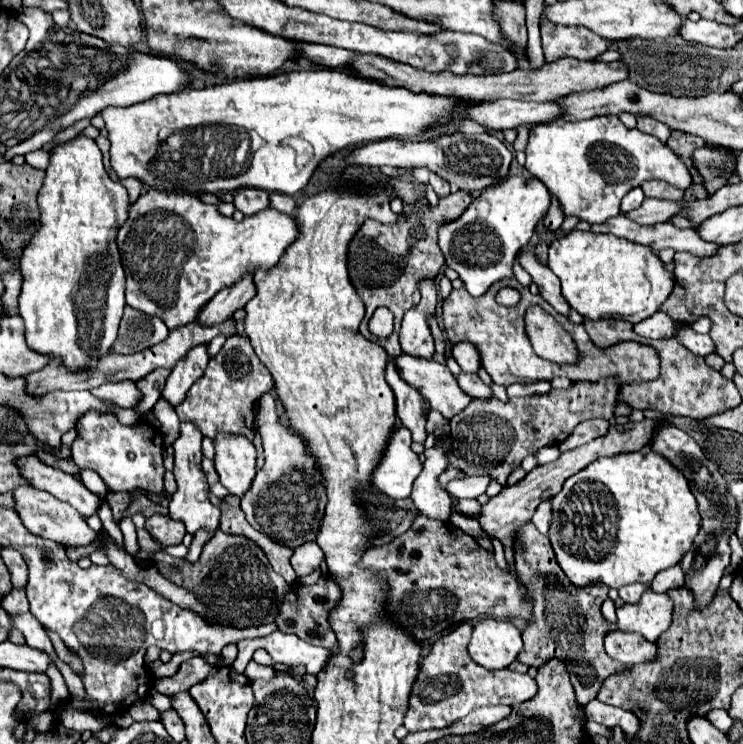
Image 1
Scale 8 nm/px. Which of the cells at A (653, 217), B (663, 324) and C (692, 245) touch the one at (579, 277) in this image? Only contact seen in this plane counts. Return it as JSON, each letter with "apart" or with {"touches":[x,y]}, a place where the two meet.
{"A":"apart","B":{"touches":[646,317]},"C":{"touches":[625,239]}}

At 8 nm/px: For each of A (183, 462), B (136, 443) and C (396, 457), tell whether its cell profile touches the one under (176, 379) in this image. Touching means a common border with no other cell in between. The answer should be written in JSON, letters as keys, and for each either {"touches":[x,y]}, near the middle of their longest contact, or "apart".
{"A":"apart","B":"apart","C":"apart"}

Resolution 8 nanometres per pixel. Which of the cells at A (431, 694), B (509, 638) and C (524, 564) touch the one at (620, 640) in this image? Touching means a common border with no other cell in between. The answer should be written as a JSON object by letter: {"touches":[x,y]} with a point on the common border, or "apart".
{"A":"apart","B":"apart","C":{"touches":[606,650]}}

